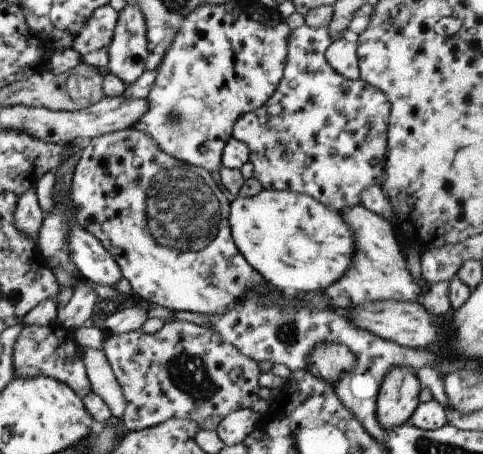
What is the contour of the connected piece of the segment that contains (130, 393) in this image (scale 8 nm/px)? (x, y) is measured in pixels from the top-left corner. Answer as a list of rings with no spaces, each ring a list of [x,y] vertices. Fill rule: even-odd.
[[[172,321],[165,323],[163,328],[154,333],[147,334],[142,330],[130,331],[127,333],[108,333],[104,332],[104,340],[102,341],[102,348],[108,362],[110,363],[111,370],[117,378],[118,384],[120,384],[124,398],[125,398],[125,409],[122,413],[122,422],[128,431],[139,431],[145,428],[156,426],[157,424],[166,422],[168,419],[188,419],[195,420],[199,424],[206,420],[208,417],[218,416],[223,419],[228,416],[231,412],[239,411],[240,409],[249,409],[252,411],[258,411],[260,414],[264,414],[268,410],[268,403],[260,395],[261,384],[259,378],[262,372],[258,362],[249,356],[244,356],[233,344],[227,343],[223,338],[212,328],[196,325],[195,323],[188,321]]]

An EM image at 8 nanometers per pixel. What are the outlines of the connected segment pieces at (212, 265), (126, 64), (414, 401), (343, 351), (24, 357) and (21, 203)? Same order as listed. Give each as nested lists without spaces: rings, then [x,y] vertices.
[[[135,128],[114,131],[102,136],[94,137],[84,146],[76,163],[69,188],[69,196],[73,203],[73,214],[78,224],[89,233],[92,233],[102,246],[115,258],[121,273],[126,280],[130,281],[132,290],[144,300],[154,302],[157,306],[164,306],[171,311],[178,312],[202,312],[206,315],[223,315],[228,309],[233,309],[234,304],[240,301],[247,291],[253,289],[262,290],[267,282],[259,272],[248,264],[233,241],[231,226],[229,223],[230,201],[216,184],[212,173],[200,167],[188,163],[182,163],[178,159],[167,155],[146,133],[137,131]]]
[[[126,4],[118,12],[118,22],[109,46],[109,72],[118,75],[128,86],[145,71],[147,61],[147,24],[141,8],[137,4]]]
[[[392,367],[384,375],[377,396],[376,414],[386,432],[410,421],[421,403],[421,389],[414,367]]]
[[[323,342],[318,343],[306,357],[304,370],[335,388],[344,374],[357,365],[356,362],[357,356],[346,345]]]
[[[58,324],[26,325],[19,332],[13,346],[14,376],[18,379],[52,377],[67,384],[81,399],[91,393],[91,384],[83,361],[82,350],[73,331]]]
[[[35,188],[28,189],[19,196],[14,211],[16,228],[36,242],[44,215],[45,212],[40,208]]]

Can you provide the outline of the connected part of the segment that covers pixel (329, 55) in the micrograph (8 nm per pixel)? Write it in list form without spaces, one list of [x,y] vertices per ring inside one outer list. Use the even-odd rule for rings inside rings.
[[[344,37],[330,43],[325,52],[326,60],[332,68],[347,79],[358,79],[359,62],[357,57],[357,44]]]

